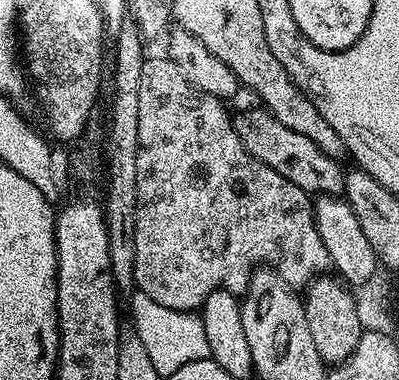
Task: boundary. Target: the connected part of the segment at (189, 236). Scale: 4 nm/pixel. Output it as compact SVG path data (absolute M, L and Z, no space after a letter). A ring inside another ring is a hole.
M150 56L143 64L136 165L135 287L164 308L197 311L213 290L245 295L251 276L259 268L274 270L291 288L305 288L331 269L328 248L316 232L311 195L250 156L236 136L234 119L226 106L223 99L193 86L170 57Z

